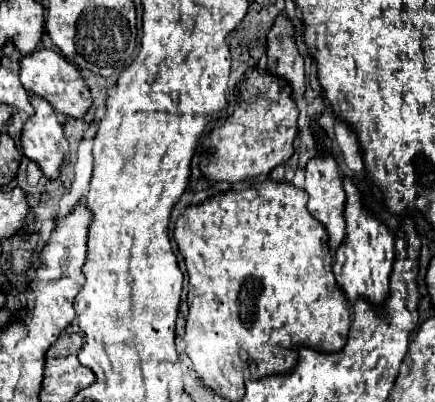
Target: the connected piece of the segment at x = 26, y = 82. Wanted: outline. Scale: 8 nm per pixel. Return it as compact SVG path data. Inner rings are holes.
M36 49L28 55L20 57L20 81L22 87L34 95L44 97L54 111L66 115L66 117L84 117L84 113L88 111L88 107L92 105L92 97L90 91L80 75L80 71L68 63L60 53L52 51L52 49Z

